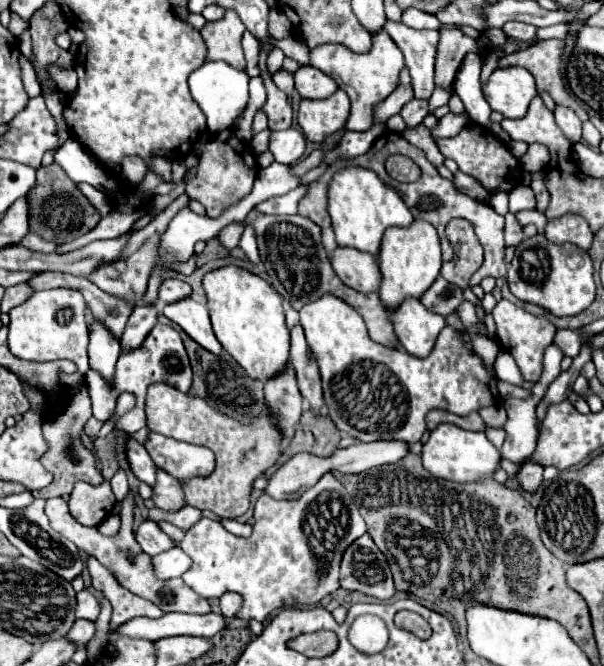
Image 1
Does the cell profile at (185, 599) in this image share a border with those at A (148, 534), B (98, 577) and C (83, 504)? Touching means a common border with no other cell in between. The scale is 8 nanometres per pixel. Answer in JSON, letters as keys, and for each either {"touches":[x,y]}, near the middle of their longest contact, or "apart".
{"A":{"touches":[140,546]},"B":{"touches":[123,585]},"C":{"touches":[77,520]}}

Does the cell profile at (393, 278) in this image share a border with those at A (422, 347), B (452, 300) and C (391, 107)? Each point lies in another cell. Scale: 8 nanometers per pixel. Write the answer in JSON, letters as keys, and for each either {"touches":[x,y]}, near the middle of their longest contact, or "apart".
{"A":{"touches":[402,302]},"B":{"touches":[429,286]},"C":"apart"}

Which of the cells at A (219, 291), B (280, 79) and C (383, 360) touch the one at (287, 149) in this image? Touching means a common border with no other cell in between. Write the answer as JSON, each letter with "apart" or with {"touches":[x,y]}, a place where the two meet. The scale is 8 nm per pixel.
{"A":"apart","B":"apart","C":"apart"}

